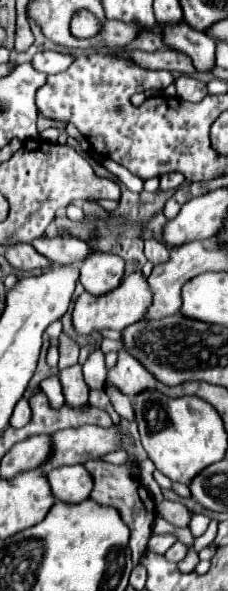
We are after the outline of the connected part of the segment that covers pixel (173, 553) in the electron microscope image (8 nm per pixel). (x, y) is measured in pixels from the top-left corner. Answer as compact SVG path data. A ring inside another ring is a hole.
M176 541L176 543L174 543L174 545L164 553L166 561L172 561L172 563L178 563L184 555L186 555L186 545L180 543L180 541Z

